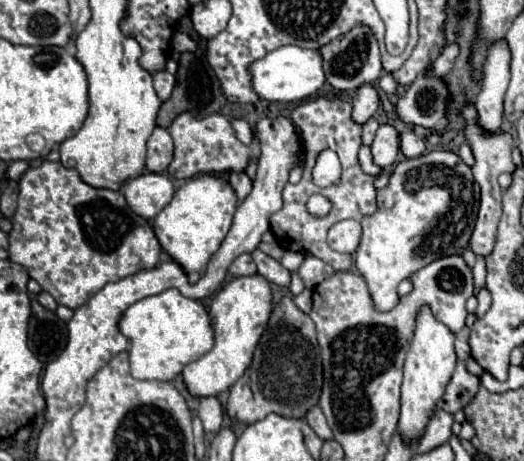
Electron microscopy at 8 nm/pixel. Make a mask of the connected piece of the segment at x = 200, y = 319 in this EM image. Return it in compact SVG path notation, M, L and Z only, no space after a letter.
M175 288L135 302L123 312L117 326L129 340L131 376L137 380L173 380L181 374L183 366L199 360L213 346L211 318L205 306L185 298Z

